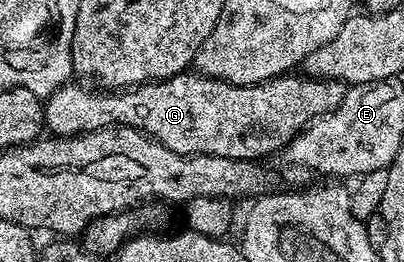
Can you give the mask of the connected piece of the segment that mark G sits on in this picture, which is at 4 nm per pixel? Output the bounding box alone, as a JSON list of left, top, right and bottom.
[43,71,348,161]

